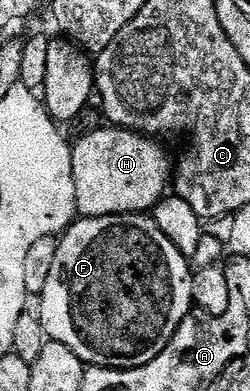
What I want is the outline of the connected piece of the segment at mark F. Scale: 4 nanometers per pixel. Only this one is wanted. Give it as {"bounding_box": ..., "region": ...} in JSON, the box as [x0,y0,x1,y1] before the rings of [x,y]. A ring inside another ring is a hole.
{"bounding_box":[38,213,194,370],"region":[[[147,213],[138,214],[111,214],[101,218],[81,217],[73,221],[72,225],[64,231],[59,239],[60,247],[54,256],[54,268],[50,268],[50,280],[46,280],[44,293],[39,295],[40,309],[38,315],[40,322],[44,326],[45,335],[51,341],[58,344],[66,344],[76,353],[81,362],[91,364],[92,366],[107,366],[109,370],[133,370],[139,366],[150,364],[162,351],[168,347],[170,340],[178,332],[182,320],[190,313],[193,313],[194,303],[192,301],[192,276],[194,273],[189,259],[184,257],[182,252],[178,252],[176,245],[158,228],[155,217]]]}

